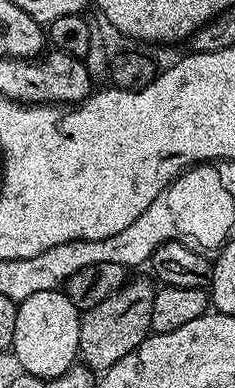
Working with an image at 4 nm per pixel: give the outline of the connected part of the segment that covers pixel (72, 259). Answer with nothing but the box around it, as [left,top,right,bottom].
[21,197,172,298]

